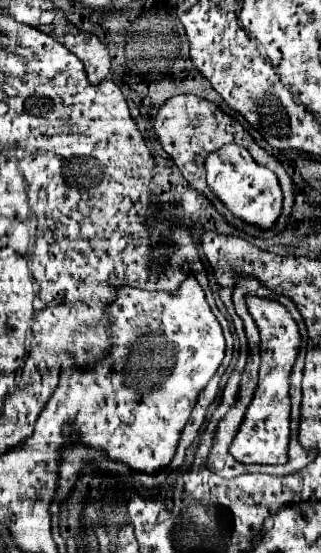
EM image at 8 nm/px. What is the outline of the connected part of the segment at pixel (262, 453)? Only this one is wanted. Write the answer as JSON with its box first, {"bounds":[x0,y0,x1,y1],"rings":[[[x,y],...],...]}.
{"bounds":[230,297,302,463],"rings":[[[246,297],[248,311],[260,331],[260,377],[244,415],[244,421],[230,445],[230,455],[240,463],[288,463],[288,439],[290,439],[290,373],[296,363],[302,339],[298,333],[298,323],[292,319],[290,311],[272,299]]]}

